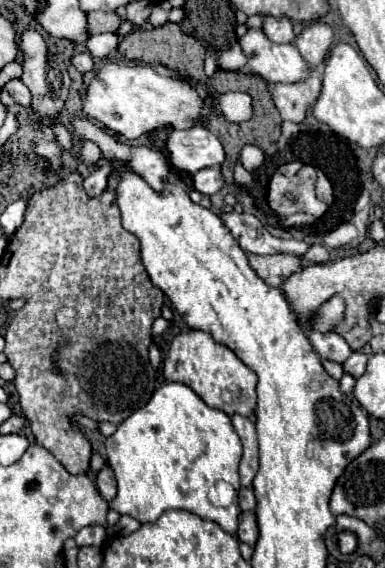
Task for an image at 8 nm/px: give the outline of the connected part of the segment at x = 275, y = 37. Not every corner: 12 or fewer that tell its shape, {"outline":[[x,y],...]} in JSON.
{"outline":[[264,17],[264,35],[272,43],[292,43],[288,17]]}

